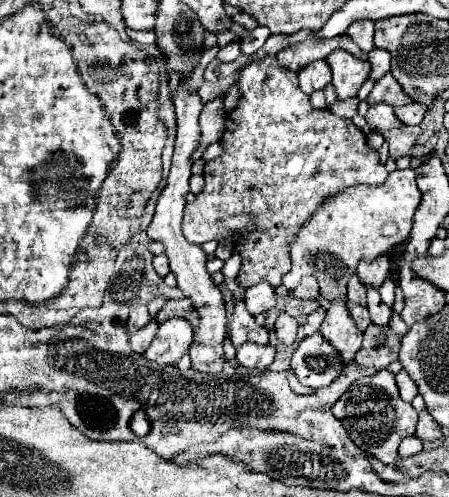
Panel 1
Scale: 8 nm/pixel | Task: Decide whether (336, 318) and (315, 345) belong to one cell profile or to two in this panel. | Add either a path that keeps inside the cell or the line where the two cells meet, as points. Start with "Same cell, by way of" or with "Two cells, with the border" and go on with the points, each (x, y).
Two cells, with the border (319, 332), (335, 348), (335, 351), (337, 351), (338, 356), (341, 356), (342, 371), (340, 372), (340, 375)

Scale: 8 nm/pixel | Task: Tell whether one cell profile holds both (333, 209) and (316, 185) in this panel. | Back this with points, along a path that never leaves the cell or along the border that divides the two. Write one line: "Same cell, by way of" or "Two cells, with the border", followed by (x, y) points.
Two cells, with the border (309, 222), (311, 217), (318, 211), (318, 208), (321, 208), (327, 199), (330, 199), (330, 196), (338, 195), (351, 187)

